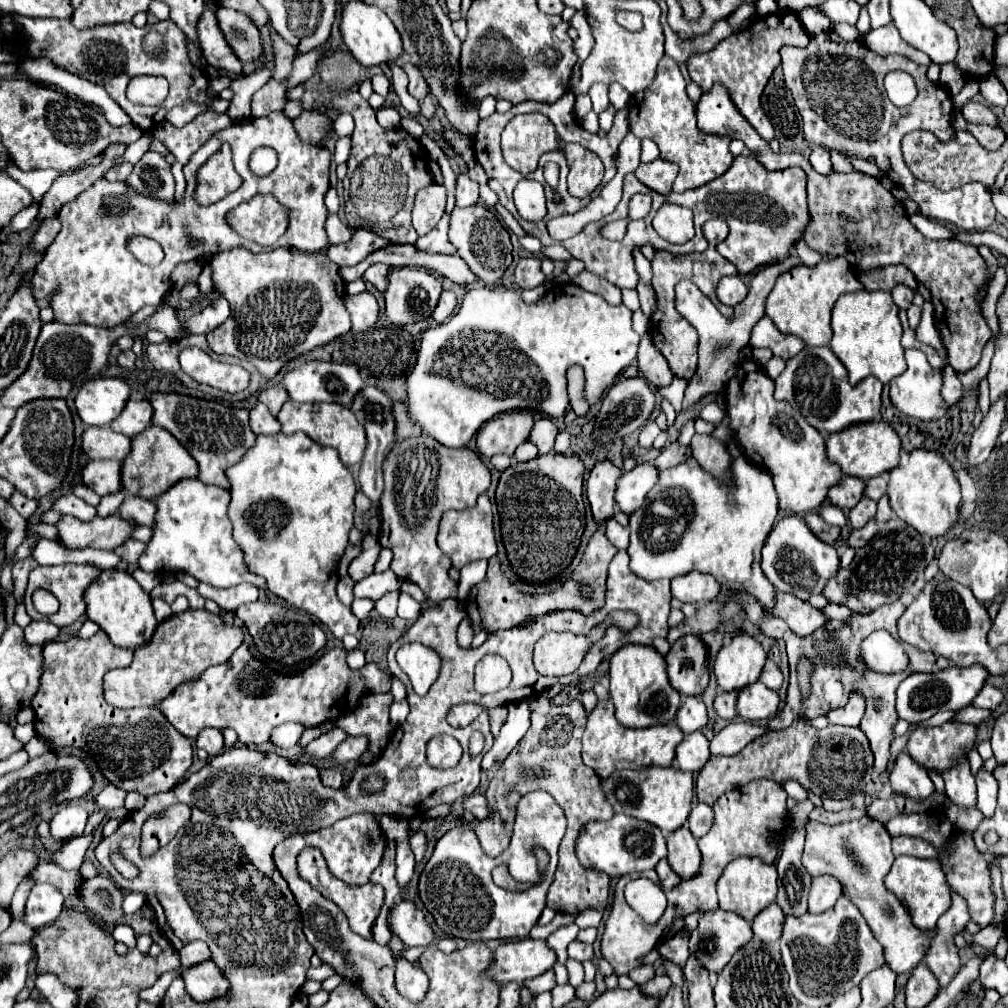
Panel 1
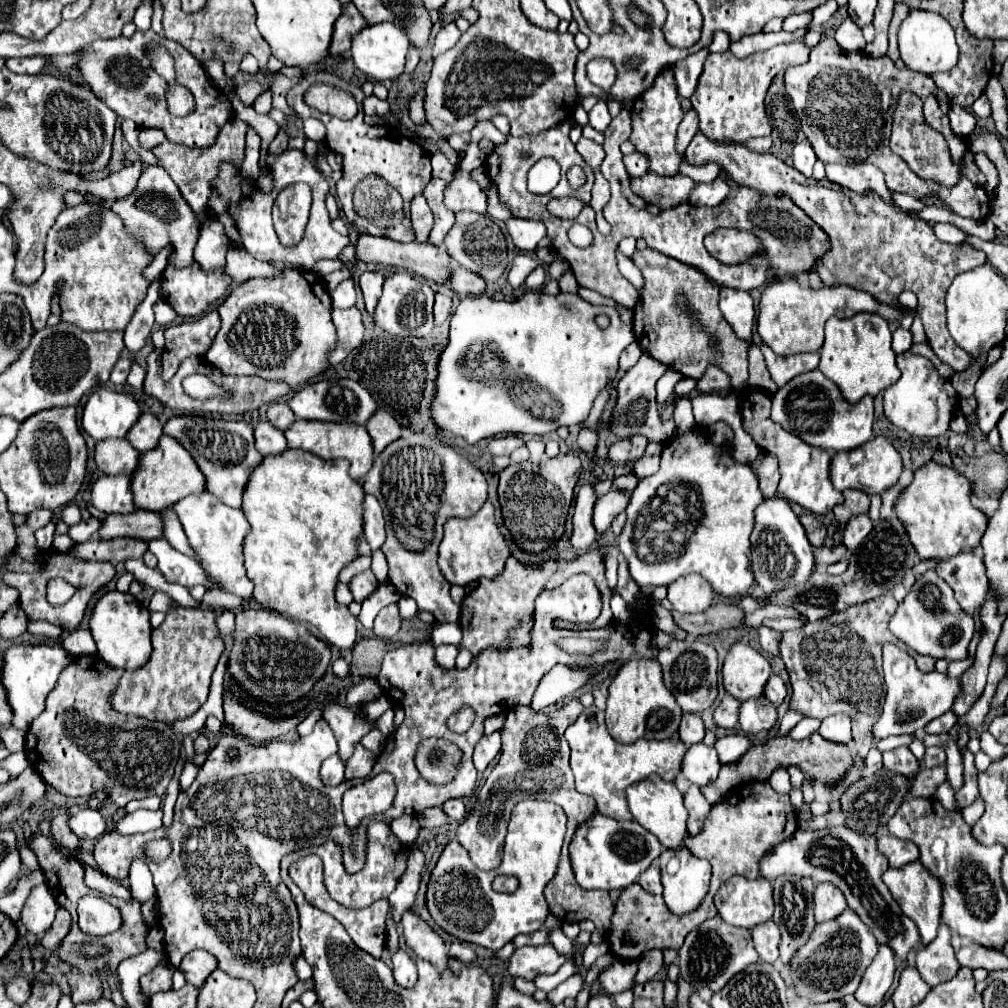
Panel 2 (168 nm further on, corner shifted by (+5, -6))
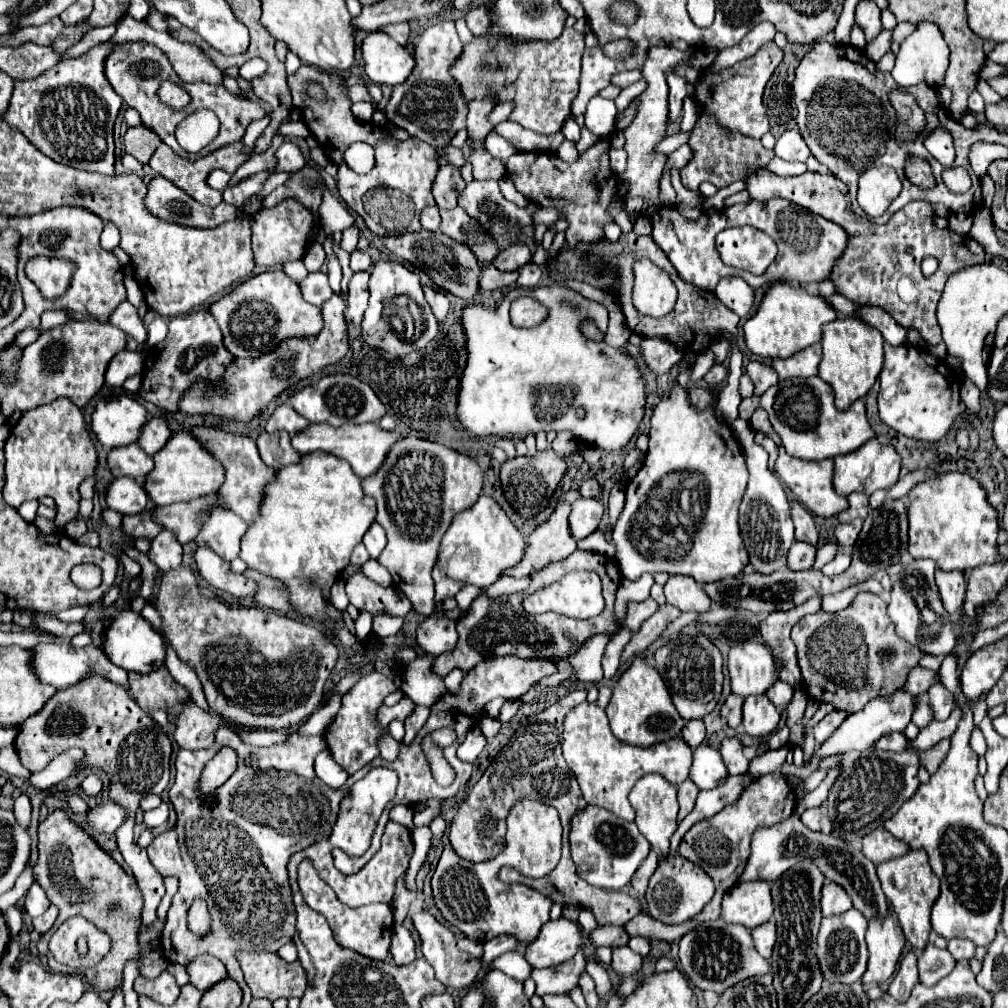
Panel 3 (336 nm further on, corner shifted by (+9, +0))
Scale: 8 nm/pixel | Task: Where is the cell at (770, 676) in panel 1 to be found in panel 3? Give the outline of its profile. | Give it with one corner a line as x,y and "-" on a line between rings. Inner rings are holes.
778,680
778,682
768,690
768,698
772,700
772,704
774,704
776,708
784,710
786,704
788,704
788,700
792,700
792,692
794,692
794,688
792,688
790,684

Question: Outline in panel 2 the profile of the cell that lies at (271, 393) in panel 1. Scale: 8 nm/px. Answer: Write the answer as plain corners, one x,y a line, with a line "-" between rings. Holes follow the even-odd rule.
278,400
278,402
272,402
268,406
268,412
266,412
268,420
280,428
280,430
286,430
292,422
294,422
294,414
290,412
290,406
284,402
284,400

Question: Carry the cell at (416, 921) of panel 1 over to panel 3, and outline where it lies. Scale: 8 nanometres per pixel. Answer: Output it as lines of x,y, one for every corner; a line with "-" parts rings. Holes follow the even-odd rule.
418,912
418,914
412,916
412,920
414,920
414,926
416,926
416,930
420,934
420,940
422,940
422,954
428,960
428,964
436,970
436,978
442,984
446,984
446,988
452,988
452,990
468,988
474,982
474,978
476,978
476,974
478,974
480,966
482,966
480,958
474,958
472,954
460,950
456,946
454,934
446,926
442,926
432,914

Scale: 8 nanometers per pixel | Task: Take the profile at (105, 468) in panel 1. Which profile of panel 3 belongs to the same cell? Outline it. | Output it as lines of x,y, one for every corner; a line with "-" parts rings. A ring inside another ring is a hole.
116,478
108,488
106,502
108,508
124,516
140,514
148,506
148,494
144,490
144,482
132,478

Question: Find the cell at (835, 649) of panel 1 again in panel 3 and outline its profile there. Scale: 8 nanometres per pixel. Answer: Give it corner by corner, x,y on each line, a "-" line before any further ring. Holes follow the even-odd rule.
870,592
856,594
854,602
842,610
828,614
824,610
818,610
816,614
804,616
794,628
792,628
792,642
798,648
798,664
802,670
802,680
808,690
808,694
818,702
830,702
836,710
844,710
846,714
858,712
868,704
868,700
876,696
890,696
894,694
904,682
908,672
918,666
920,662
920,650
914,644
908,644
904,638
896,634
896,628
892,620
888,620
886,614
886,602
-
884,648
892,648
892,660
882,660
880,652

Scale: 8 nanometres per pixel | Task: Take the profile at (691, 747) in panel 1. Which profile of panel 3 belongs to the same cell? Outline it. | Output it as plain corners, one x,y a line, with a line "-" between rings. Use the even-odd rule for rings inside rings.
698,746
694,750
694,762
690,768
690,780
700,790
712,790
728,778
728,770
718,750
710,746

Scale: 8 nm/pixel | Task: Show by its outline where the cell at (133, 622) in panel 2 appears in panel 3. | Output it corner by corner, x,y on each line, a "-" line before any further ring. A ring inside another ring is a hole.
130,608
114,612
112,624
104,634
104,650
112,664
128,672
140,672
140,674
148,674
152,672
152,668
160,668
166,658
166,644
162,632
156,630
148,620
144,620
140,614
132,612

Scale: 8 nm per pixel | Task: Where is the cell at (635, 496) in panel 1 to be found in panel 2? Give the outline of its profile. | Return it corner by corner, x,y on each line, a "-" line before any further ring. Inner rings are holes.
614,488
608,494
598,498
598,502
594,506
594,526
596,526
598,534
606,532
610,528
612,520
626,510
628,498
630,498
630,494
624,490
618,490
618,488

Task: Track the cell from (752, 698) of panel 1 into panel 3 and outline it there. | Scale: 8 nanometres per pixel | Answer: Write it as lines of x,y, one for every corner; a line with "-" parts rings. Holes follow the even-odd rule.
748,696
744,702
744,730
752,738
768,738
780,722
778,708
768,700
768,696

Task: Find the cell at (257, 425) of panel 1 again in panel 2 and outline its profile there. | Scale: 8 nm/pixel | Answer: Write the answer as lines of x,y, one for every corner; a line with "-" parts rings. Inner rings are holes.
266,420
258,422
258,426
254,428
254,438
256,438
256,448
258,448
258,452
262,456
266,456
266,454
280,454
282,450
288,448
282,430
278,430
276,426
272,426

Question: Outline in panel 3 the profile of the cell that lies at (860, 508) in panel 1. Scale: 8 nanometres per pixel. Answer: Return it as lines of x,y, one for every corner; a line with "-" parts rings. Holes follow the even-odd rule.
854,520
850,524
838,524
834,534
836,534
836,540
840,546
852,546
856,542
860,530
862,530
862,520

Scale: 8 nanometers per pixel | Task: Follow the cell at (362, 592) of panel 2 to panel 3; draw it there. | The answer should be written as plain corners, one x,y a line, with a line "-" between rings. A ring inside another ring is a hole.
356,572
346,580
346,594
352,606
372,616
406,616
412,610
410,600
402,592
396,592
392,586
384,588
366,578
362,572

